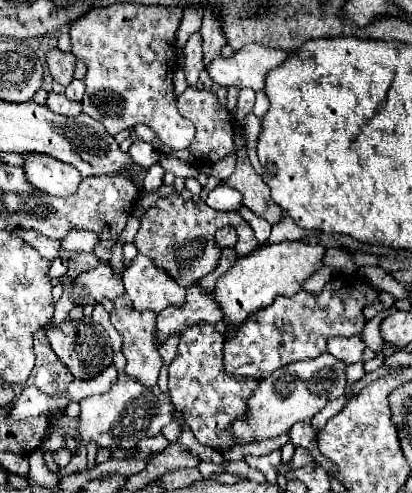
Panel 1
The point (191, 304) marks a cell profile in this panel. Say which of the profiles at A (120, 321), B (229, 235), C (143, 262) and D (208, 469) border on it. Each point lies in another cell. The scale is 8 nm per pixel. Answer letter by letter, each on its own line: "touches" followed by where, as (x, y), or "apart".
A: touches (155, 331)
B: apart
C: touches (175, 306)
D: apart

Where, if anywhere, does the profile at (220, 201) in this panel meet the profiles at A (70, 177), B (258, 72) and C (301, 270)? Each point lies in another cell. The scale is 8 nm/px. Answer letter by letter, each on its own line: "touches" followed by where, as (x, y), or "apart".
A: apart
B: apart
C: apart

